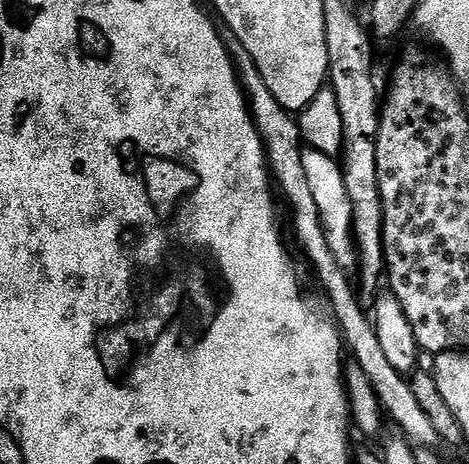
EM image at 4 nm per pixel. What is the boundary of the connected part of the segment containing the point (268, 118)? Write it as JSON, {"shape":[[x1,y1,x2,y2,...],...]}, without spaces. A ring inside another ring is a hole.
{"shape":[[234,38,227,40,227,48,231,52,231,61,235,63,235,70,239,74,239,82,243,85,243,94,247,97,247,107,251,109,251,116,255,119,255,126,259,130,259,136,263,140,263,148,267,152,267,163,270,175,274,183,283,190,287,198,287,204,291,207,291,224,295,227,295,236,303,246,308,260,315,267,315,276,323,283,327,296,331,299,330,309,334,319,338,322,343,333,349,352,353,355,354,363,365,370,365,378,373,382,373,390,377,390,377,398,383,403,386,413,403,430,402,435,412,445,423,448,440,447,441,441,433,422,429,422,425,410,421,410,417,402,417,394,413,394,410,379,404,373,393,370,393,365,387,361,382,350,381,342,375,333,374,323,363,313,361,302,357,297,353,284,349,281,348,273,333,256,333,250,329,250,329,242,325,239,325,230,321,226,321,214,317,214,317,205,309,187,305,175,305,166,301,163,305,151,303,135,299,129,298,119,277,98,273,98,273,90,265,86,265,78,261,78,261,70,249,58,249,50,241,46,241,42]]}

